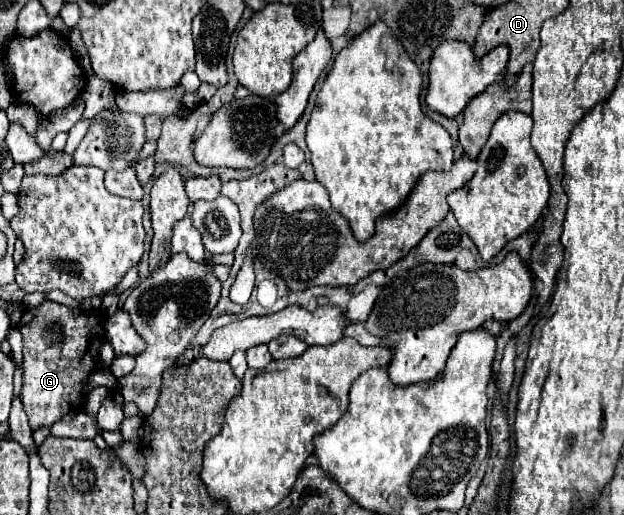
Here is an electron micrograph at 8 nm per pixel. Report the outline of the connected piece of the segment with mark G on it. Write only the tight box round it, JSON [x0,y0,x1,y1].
[19,302,107,428]

